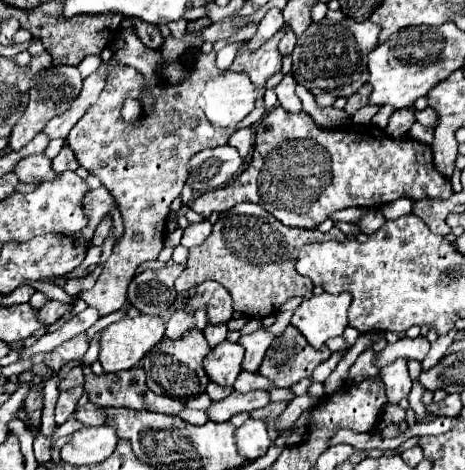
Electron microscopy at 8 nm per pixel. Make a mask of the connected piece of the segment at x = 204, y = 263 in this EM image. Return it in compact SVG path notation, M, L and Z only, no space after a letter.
M239 203L235 207L231 207L229 211L219 213L219 221L213 225L213 233L205 239L205 243L201 243L199 247L189 249L189 259L187 259L187 267L185 271L177 277L175 281L175 289L185 293L189 291L193 285L199 285L201 281L217 281L221 283L233 299L233 309L241 315L247 317L267 317L279 311L279 307L293 295L307 295L313 289L313 283L299 275L297 271L293 271L293 263L295 263L295 255L297 249L307 245L307 243L319 243L319 241L345 241L347 237L333 227L329 233L321 233L319 229L307 231L307 229L295 229L295 227L285 227L281 221L273 219L263 207L255 205L255 203Z

